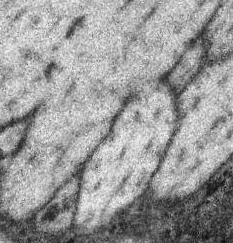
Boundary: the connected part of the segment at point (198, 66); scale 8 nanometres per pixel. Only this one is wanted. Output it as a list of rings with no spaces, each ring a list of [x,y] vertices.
[[[200,38],[196,42],[196,46],[192,50],[188,50],[188,54],[182,58],[180,66],[170,74],[168,82],[170,86],[176,90],[176,94],[182,94],[190,82],[200,74],[202,70],[202,62],[204,62],[204,56],[206,56],[206,48],[204,48],[204,38]]]

